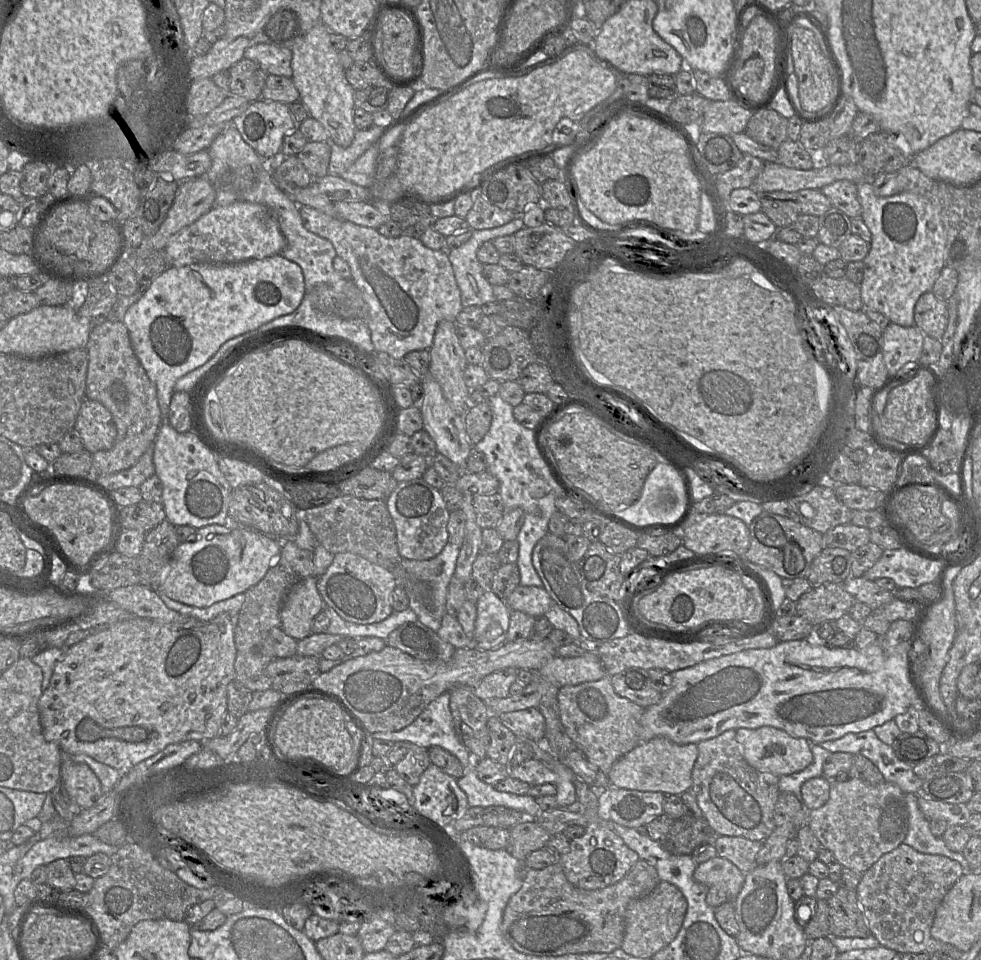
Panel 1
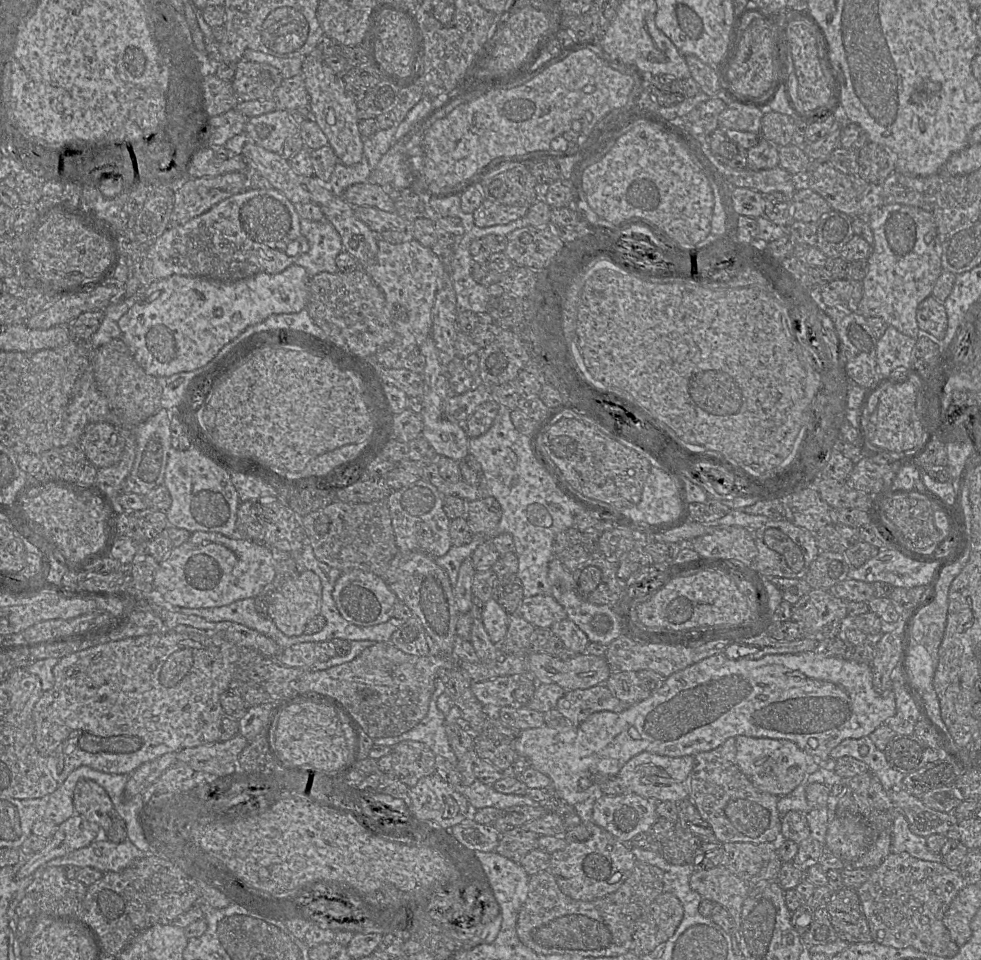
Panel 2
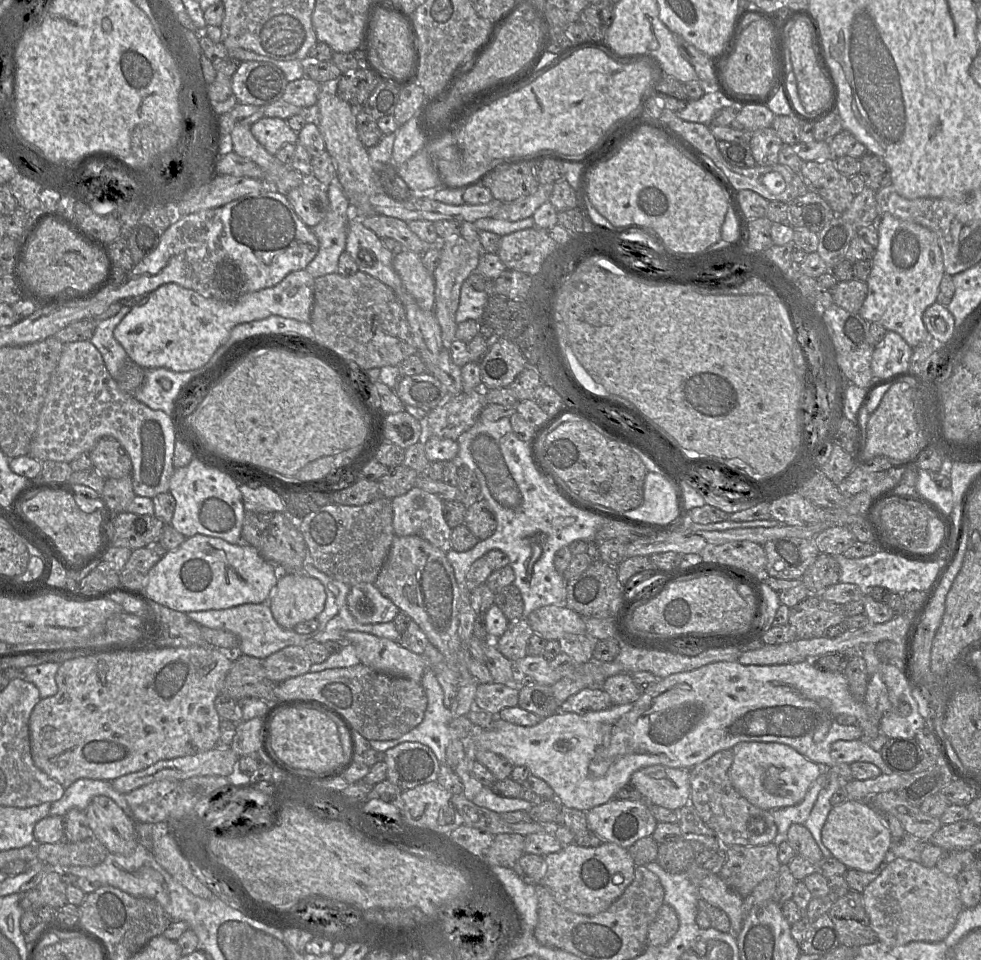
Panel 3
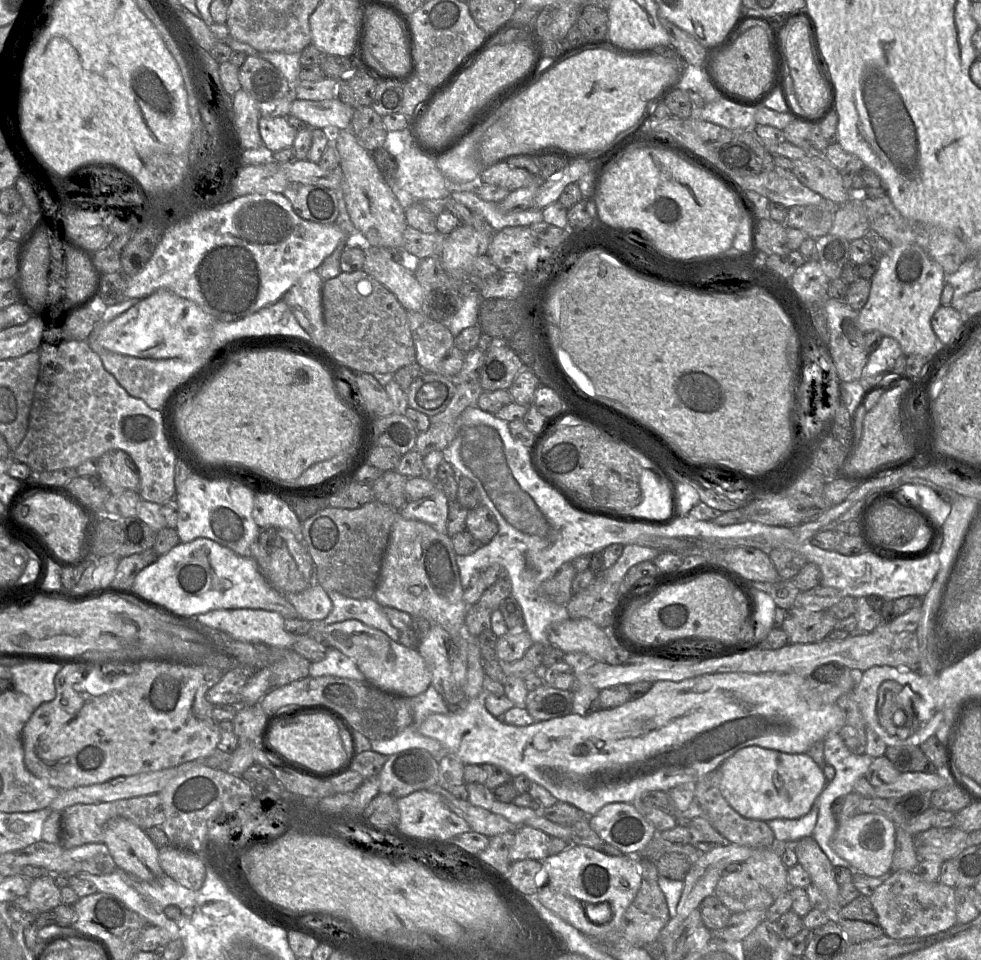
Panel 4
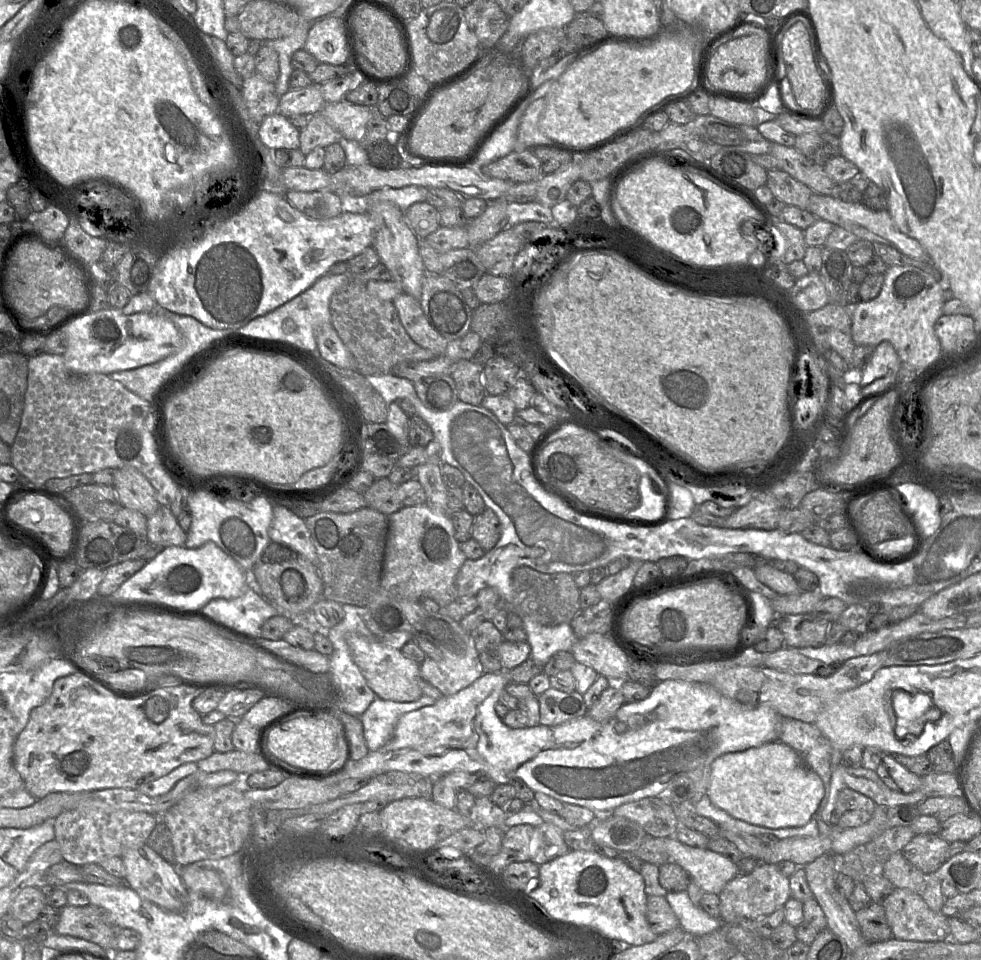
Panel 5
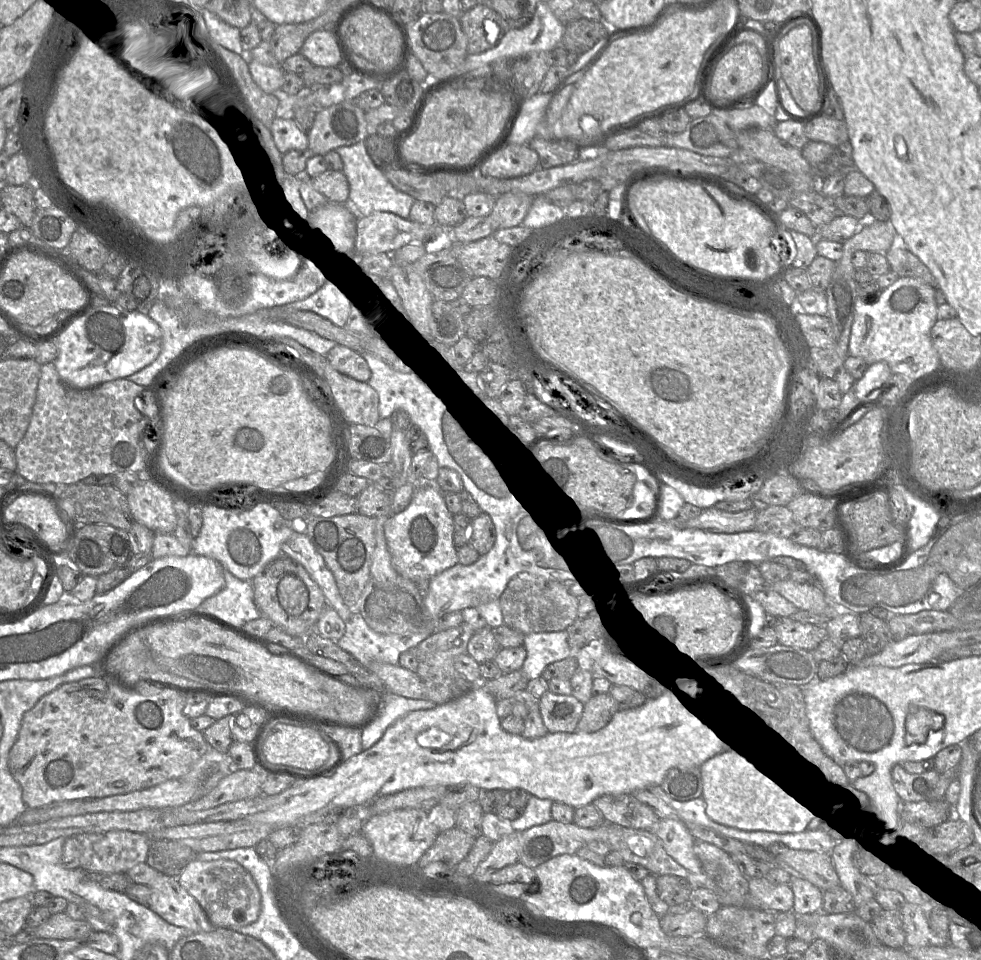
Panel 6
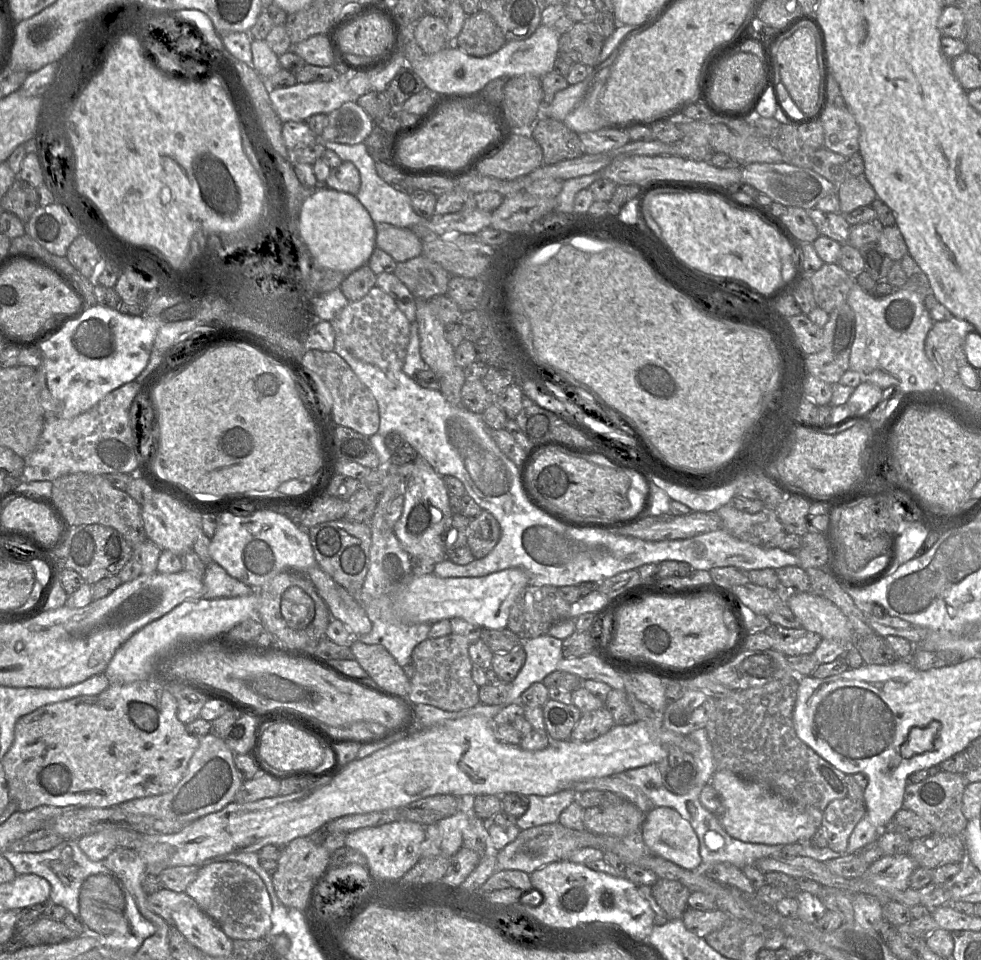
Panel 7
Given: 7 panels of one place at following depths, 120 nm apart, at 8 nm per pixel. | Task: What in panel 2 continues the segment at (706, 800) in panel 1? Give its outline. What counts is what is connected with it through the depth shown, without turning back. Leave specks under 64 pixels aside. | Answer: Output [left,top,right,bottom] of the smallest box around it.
[689,737,781,842]

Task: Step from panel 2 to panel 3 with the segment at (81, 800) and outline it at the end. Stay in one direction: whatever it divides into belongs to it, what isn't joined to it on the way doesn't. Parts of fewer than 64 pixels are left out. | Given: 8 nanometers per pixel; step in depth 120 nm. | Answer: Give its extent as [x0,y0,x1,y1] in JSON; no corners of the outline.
[86,795,138,855]

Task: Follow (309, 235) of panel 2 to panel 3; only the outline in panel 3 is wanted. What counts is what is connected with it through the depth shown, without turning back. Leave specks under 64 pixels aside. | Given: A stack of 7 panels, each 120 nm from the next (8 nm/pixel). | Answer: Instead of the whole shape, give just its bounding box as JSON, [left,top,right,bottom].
[305,177,352,278]

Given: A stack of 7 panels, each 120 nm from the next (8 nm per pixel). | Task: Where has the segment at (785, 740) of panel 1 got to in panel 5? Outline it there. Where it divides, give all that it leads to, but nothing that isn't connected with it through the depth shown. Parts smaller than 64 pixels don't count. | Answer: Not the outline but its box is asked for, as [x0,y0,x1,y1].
[707,741,824,829]

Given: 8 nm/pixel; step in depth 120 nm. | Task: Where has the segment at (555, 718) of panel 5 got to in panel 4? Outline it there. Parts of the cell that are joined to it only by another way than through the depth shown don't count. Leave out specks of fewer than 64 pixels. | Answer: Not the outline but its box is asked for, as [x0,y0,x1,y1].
[525,683,573,721]

